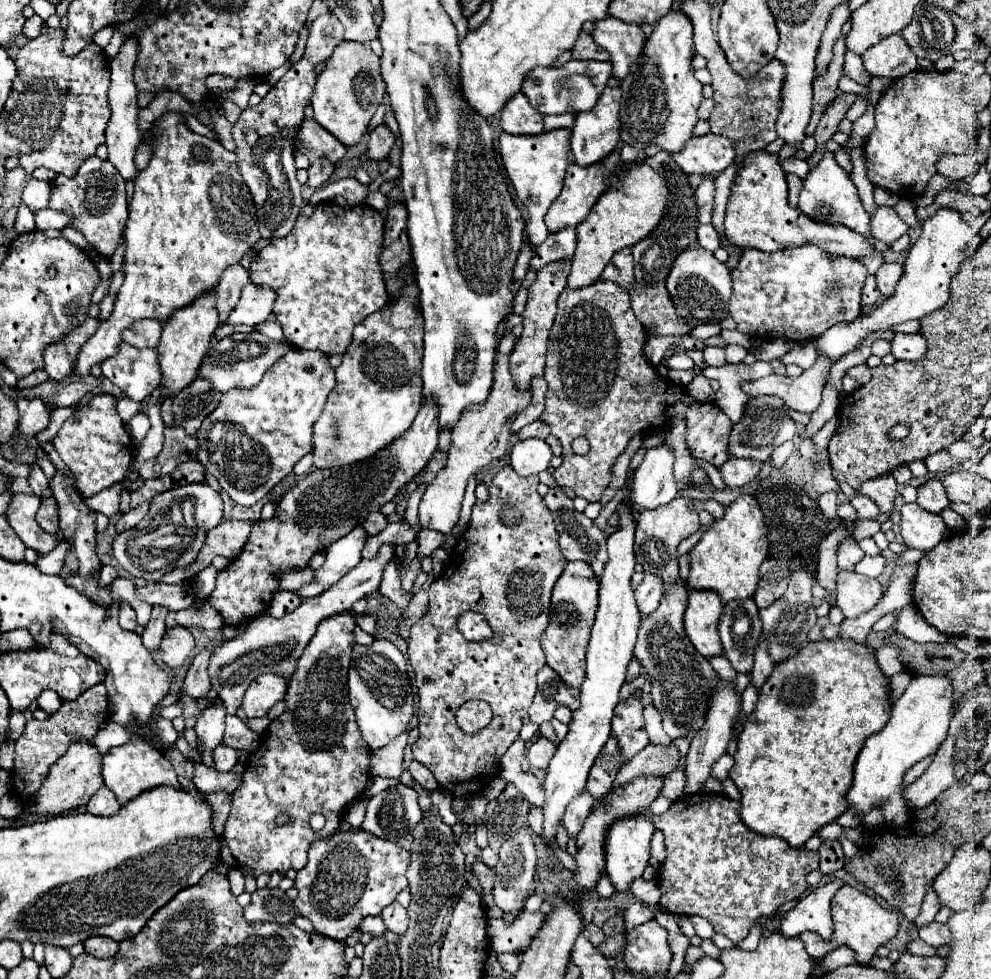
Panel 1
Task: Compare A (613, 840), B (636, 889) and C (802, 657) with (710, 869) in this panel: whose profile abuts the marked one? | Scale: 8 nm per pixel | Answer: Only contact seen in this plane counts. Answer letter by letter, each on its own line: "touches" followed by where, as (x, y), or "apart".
A: touches (652, 821)
B: touches (659, 890)
C: touches (763, 835)

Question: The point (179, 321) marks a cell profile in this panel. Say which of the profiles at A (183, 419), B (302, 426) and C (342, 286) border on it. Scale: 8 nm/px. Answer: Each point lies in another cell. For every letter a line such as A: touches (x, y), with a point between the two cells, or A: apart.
A: touches (186, 386)
B: apart
C: apart

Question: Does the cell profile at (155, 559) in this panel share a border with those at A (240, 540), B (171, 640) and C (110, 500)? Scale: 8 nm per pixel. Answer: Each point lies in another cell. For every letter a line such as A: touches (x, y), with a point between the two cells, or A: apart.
A: touches (197, 555)
B: apart
C: apart

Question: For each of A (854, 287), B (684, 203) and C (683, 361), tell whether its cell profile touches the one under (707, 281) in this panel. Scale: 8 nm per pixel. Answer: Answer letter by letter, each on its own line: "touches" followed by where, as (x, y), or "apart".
A: touches (732, 291)
B: touches (674, 260)
C: apart

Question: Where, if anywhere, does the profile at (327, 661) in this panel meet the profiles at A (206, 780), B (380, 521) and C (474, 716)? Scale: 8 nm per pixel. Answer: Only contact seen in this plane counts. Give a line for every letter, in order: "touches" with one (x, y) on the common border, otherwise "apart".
A: touches (237, 786)
B: apart
C: apart

